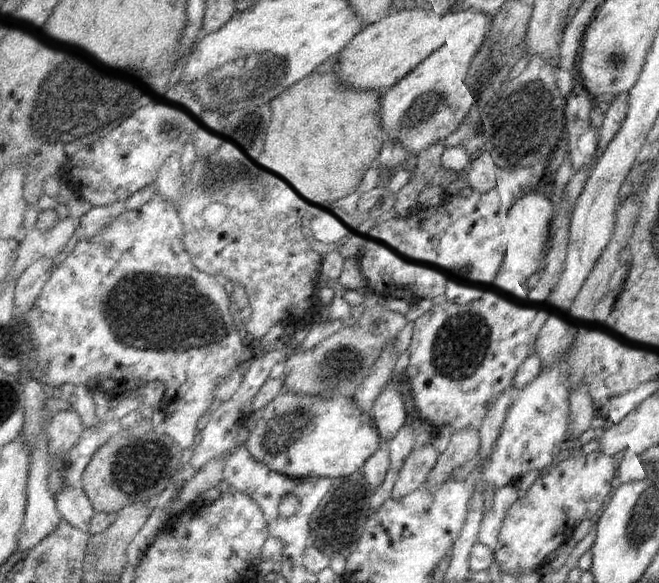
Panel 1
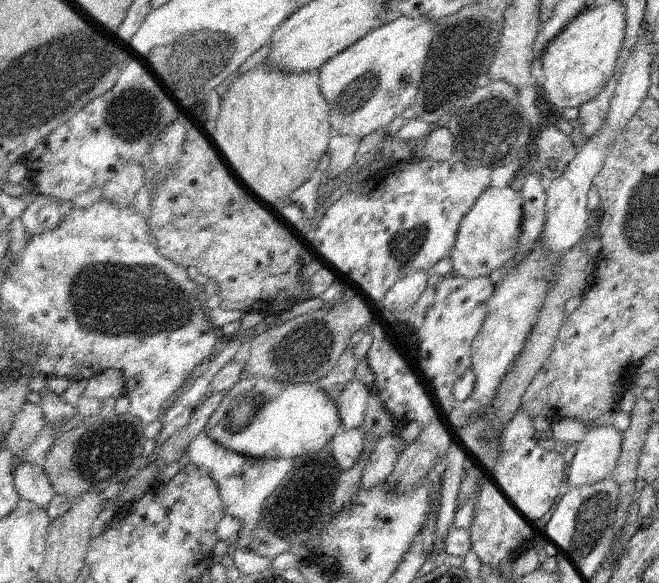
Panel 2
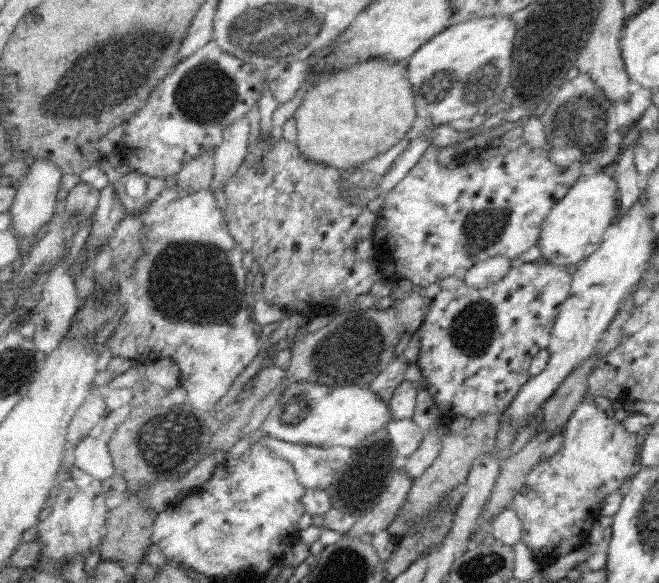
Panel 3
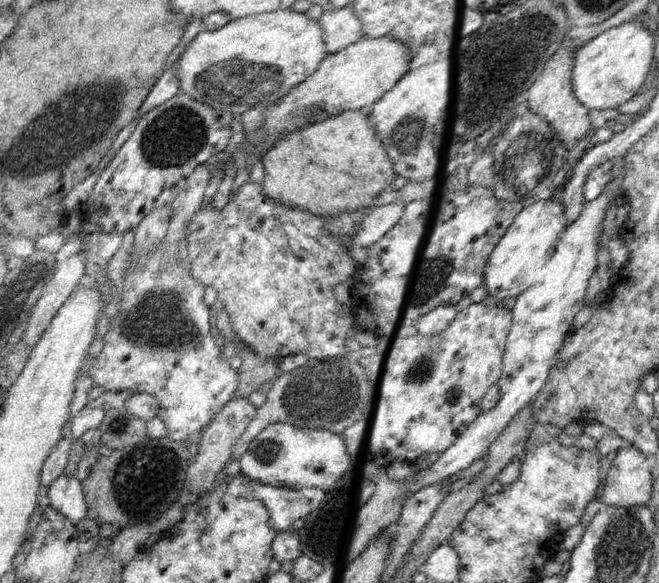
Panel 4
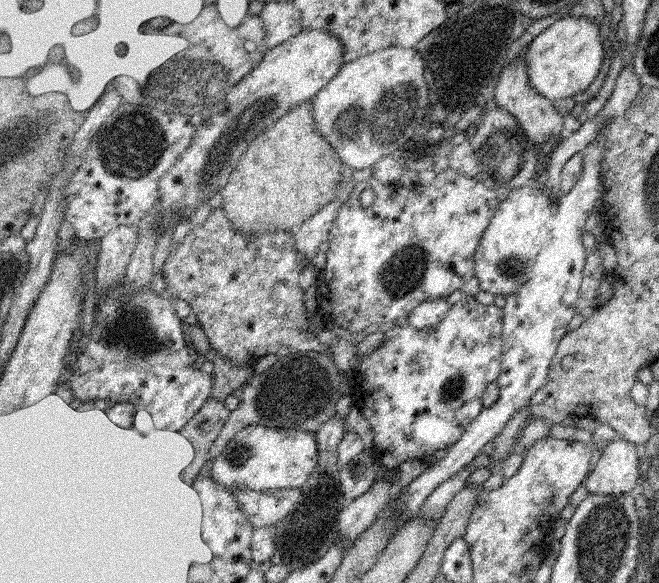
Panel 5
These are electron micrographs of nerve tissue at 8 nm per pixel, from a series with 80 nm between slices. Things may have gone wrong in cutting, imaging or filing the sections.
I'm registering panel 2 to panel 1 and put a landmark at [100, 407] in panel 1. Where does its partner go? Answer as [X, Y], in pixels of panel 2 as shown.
[60, 395]

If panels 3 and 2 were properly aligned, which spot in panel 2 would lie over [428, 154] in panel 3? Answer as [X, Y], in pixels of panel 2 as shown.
[348, 178]

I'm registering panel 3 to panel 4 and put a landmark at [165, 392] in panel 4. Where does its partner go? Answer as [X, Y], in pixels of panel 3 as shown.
[190, 361]

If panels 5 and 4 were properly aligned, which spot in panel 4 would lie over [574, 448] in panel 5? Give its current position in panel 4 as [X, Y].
[582, 457]

